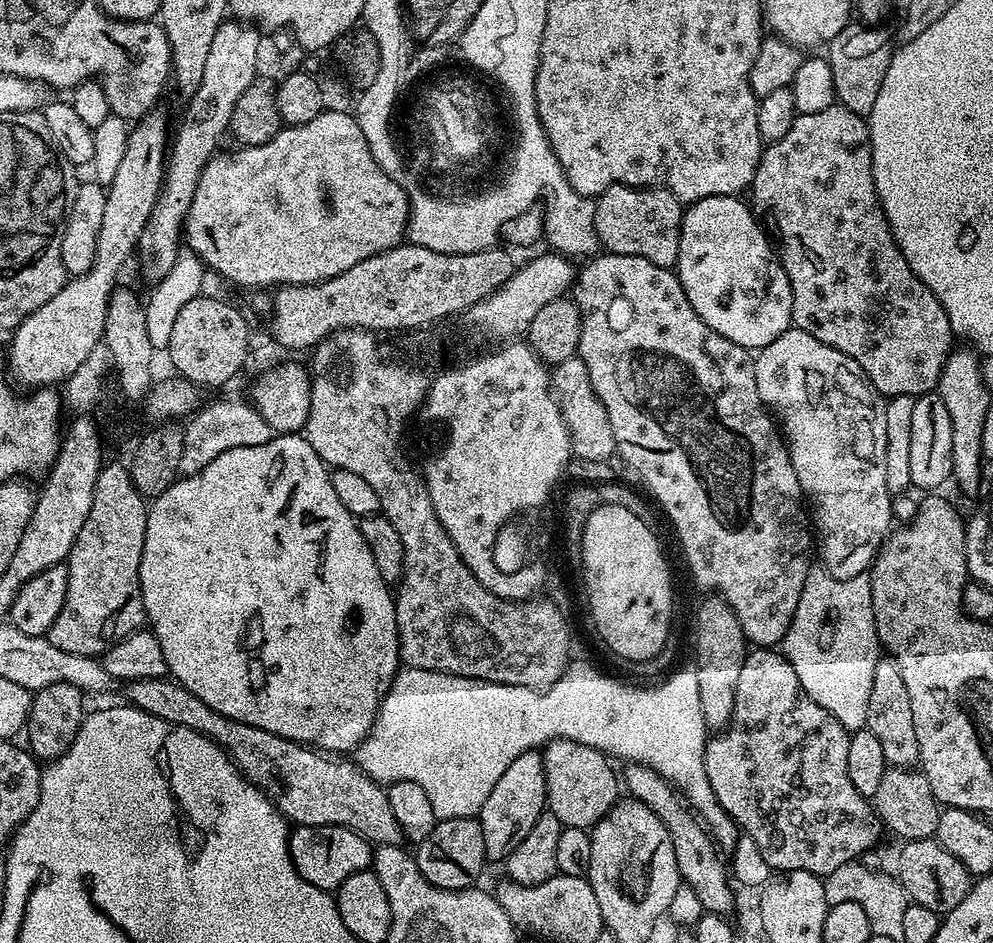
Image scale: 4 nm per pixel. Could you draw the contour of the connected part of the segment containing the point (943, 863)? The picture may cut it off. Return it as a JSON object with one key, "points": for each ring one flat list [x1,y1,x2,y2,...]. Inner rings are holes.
{"points":[[934,838,910,840,903,847,894,872,909,901,939,914,952,912,954,906,958,906,958,902,962,902,962,898,966,898,966,894,971,890,974,883,972,873]]}

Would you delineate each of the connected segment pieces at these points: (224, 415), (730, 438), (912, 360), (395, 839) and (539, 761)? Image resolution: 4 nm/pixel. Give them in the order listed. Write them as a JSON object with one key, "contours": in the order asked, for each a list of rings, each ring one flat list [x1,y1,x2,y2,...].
{"contours":[[[216,400,213,404,206,404,191,413,187,421,189,424,183,425,182,458,178,462,180,476,198,474,198,470,210,466,210,462,214,462,218,454,226,454,226,450,234,450,238,446,262,446,262,442,273,439,272,428,266,422,266,418,258,414,252,403,244,401,243,404,240,400]],[[611,254,593,255,585,264,588,265,579,269,574,281,574,299,580,311,578,355,590,374,590,386,594,386,594,394,598,394,602,406,606,406,606,418,610,418,610,430,614,430,619,459,624,459,644,479,645,486,664,507,669,522,676,527,676,536,680,539,684,560,692,571,693,582,700,588,708,588,704,590,719,596,732,607,734,614,738,614,744,637,751,645,767,648,779,645,789,629,795,610,798,609,808,569,814,564,814,532,810,527,804,494,800,491,798,474,794,474,794,466,790,462,788,445,777,421,758,394,753,353,722,338,722,334,710,330,710,326,706,326,706,322,698,318,694,306,690,306,690,298,686,298,686,290,680,285,679,276,673,269,654,266,654,262,646,262,646,258]],[[833,106,818,114,797,115,794,126,786,138,768,144,756,167,750,189,750,207,757,217,762,218,762,224,770,233,775,247,778,249,778,259,790,278,792,291,792,324,802,329,806,334,814,334,818,342,826,342,826,346,834,346,834,350,842,350,858,366,862,366,864,376,876,387,876,391,885,398,893,396,924,396,933,391,942,374,942,366,946,366,946,358,954,347,954,333,950,326,950,318,946,318,946,310,942,310,942,302,930,294,930,290,910,270,902,250,892,236,890,226,886,222,886,214,880,205,876,193,876,183,872,173,872,143,868,133,868,121,863,116,850,110]],[[168,676,146,678,145,680,130,680,123,685,124,696,129,705,140,708,154,718,162,718,162,722,170,722,174,726,186,726,186,730,194,730,206,738,210,738,217,746,227,752,230,759,236,763,236,769,248,779,250,784,260,789,268,801,284,815,285,820,299,826,309,824,317,828,323,824,346,826,368,839,369,844,379,846,401,846,405,843,404,831,394,818,394,810,390,810,387,791,375,780,360,771,355,763,339,764,339,759,329,758,311,747,287,740,281,736,270,734,253,724,243,724,237,720,226,718,226,714,218,714,218,710,210,710,202,698,194,698,186,686,176,683]],[[533,750,526,754,518,754,514,762,498,778,494,790,490,790,490,798,486,798,478,819,482,826,482,838,486,841,488,860,507,861,509,854,530,834,534,822,546,810,548,795,546,794,546,770,544,758,539,751]]]}

